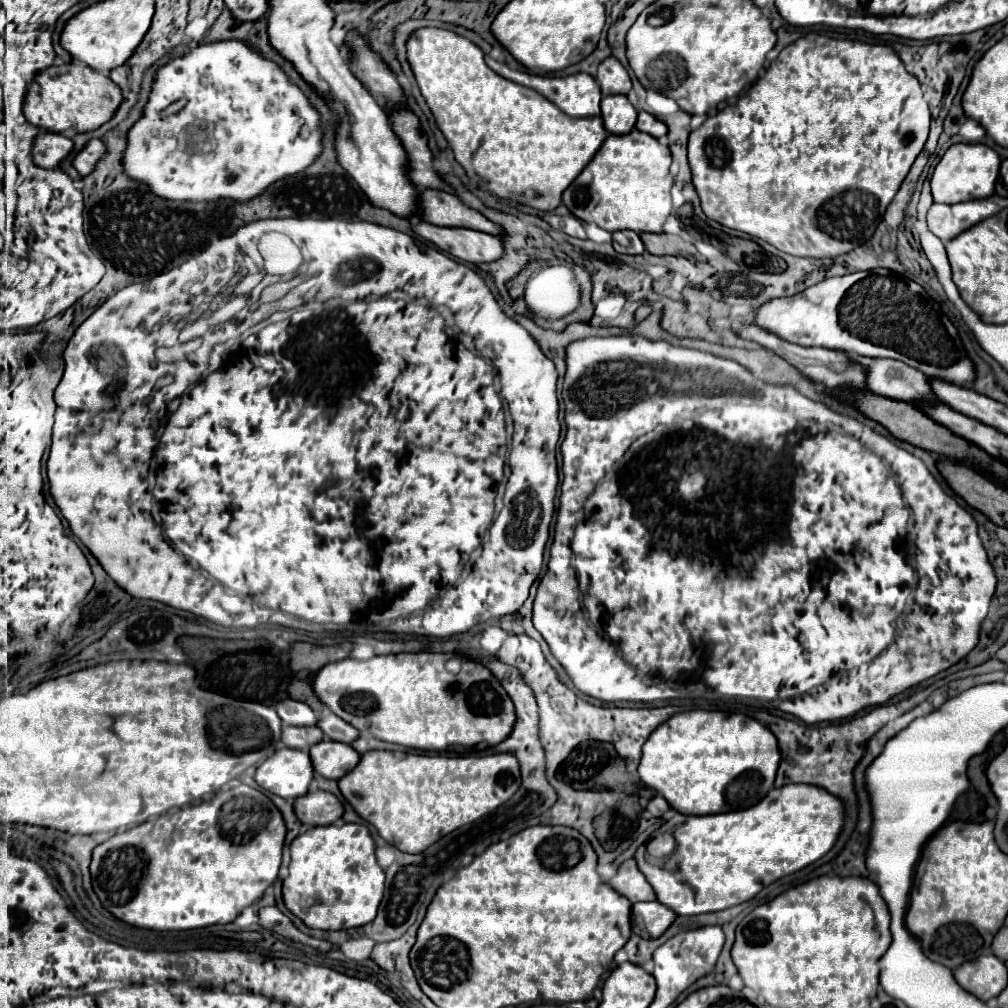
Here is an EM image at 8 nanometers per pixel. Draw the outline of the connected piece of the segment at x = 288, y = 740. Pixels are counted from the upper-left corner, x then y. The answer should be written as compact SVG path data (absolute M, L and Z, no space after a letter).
M283 728L283 742L289 748L309 750L313 744L323 740L323 732L319 728Z

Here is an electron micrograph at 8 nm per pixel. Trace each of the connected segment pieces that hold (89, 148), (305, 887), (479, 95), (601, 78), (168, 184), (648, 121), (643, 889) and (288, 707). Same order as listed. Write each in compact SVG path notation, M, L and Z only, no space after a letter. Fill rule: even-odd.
M91 140L73 160L73 166L75 170L81 174L81 176L87 176L93 172L95 164L103 158L105 154L105 144L101 140Z
M363 824L317 826L291 844L289 878L283 880L283 900L289 912L309 928L349 930L369 924L383 900L385 872L375 860L375 842Z
M415 30L407 40L407 62L413 70L417 88L435 118L437 128L455 154L455 160L461 164L471 164L475 174L485 180L487 192L495 194L501 200L525 204L541 212L555 210L559 206L559 194L563 192L563 188L567 188L567 184L575 180L579 168L583 168L583 164L587 164L587 160L595 156L599 144L603 144L603 140L607 138L599 116L565 116L535 90L497 76L491 68L487 68L481 48L451 30Z
M613 56L605 58L599 68L597 68L597 76L595 76L601 94L603 96L611 96L611 94L627 94L631 90L631 78L627 74L627 70L619 64L619 60L615 60Z
M215 42L193 48L187 56L175 58L163 68L159 68L153 92L145 106L141 120L127 134L127 150L123 158L125 172L149 184L151 192L157 196L173 200L251 200L259 196L271 182L303 172L311 160L321 152L321 130L319 116L309 106L305 94L289 84L287 76L277 68L277 64L255 56L255 66L251 66L251 56L255 50L243 42ZM185 100L185 106L173 116L163 116L165 110ZM307 126L307 136L303 138L301 128Z
M639 112L637 114L637 122L635 122L635 128L641 130L641 132L647 132L655 138L659 136L665 136L667 134L667 126L663 122L659 122L655 116L647 114L647 112Z
M631 858L621 864L617 874L609 880L615 890L619 890L625 898L629 898L631 904L635 902L649 902L655 900L655 890L647 882L647 878L637 868L637 862Z
M281 700L275 710L279 712L279 718L287 724L287 726L317 726L317 714L299 700Z

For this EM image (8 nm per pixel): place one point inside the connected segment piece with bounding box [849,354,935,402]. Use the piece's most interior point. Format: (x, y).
(891, 378)

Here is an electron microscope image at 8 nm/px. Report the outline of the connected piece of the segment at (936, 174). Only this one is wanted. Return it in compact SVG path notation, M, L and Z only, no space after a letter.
M953 144L939 160L931 176L931 194L933 202L957 204L977 198L987 198L993 194L995 180L999 176L1001 158L995 150L985 144Z

